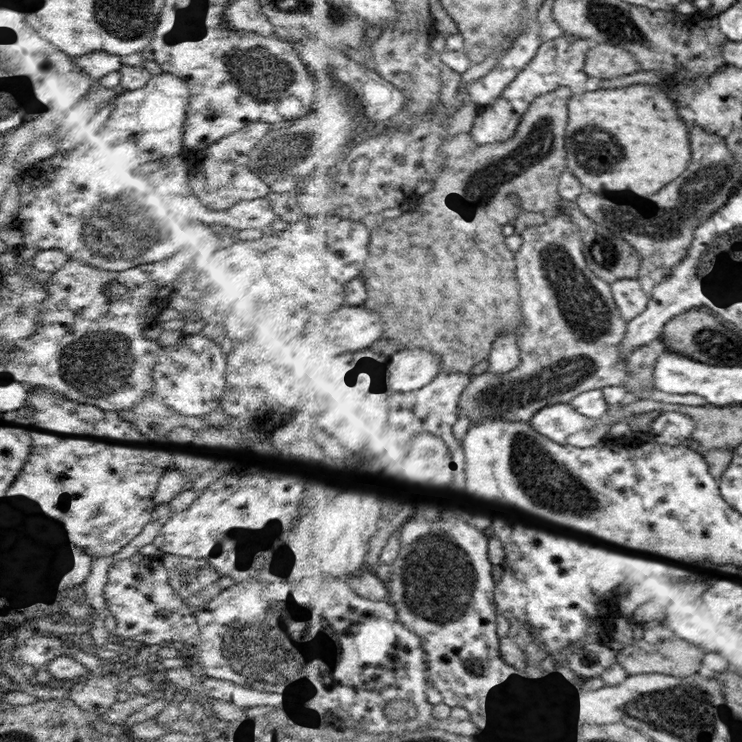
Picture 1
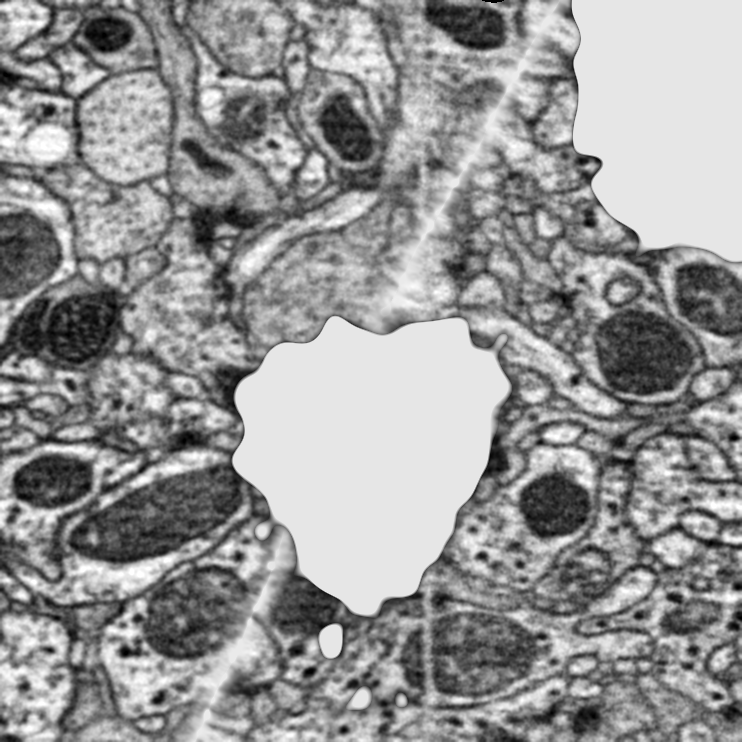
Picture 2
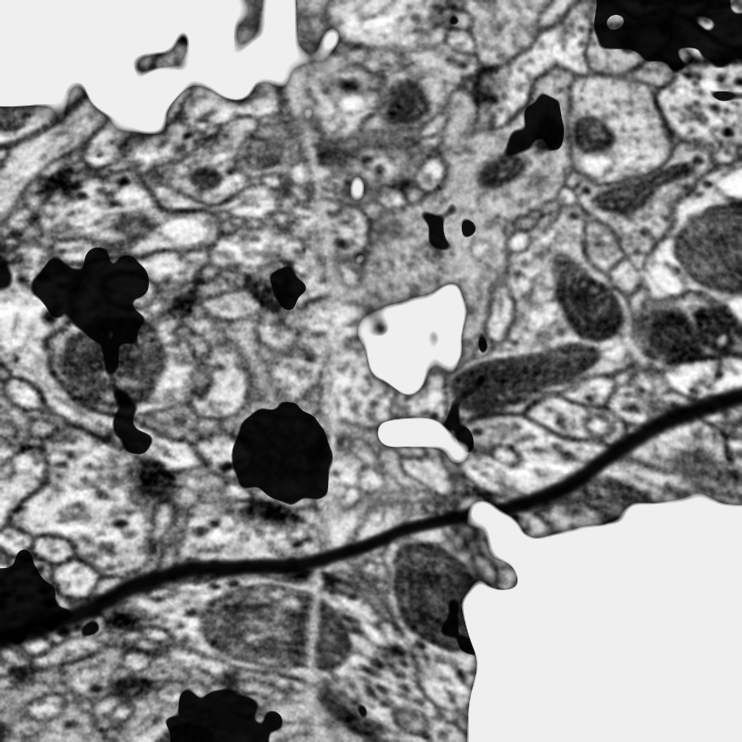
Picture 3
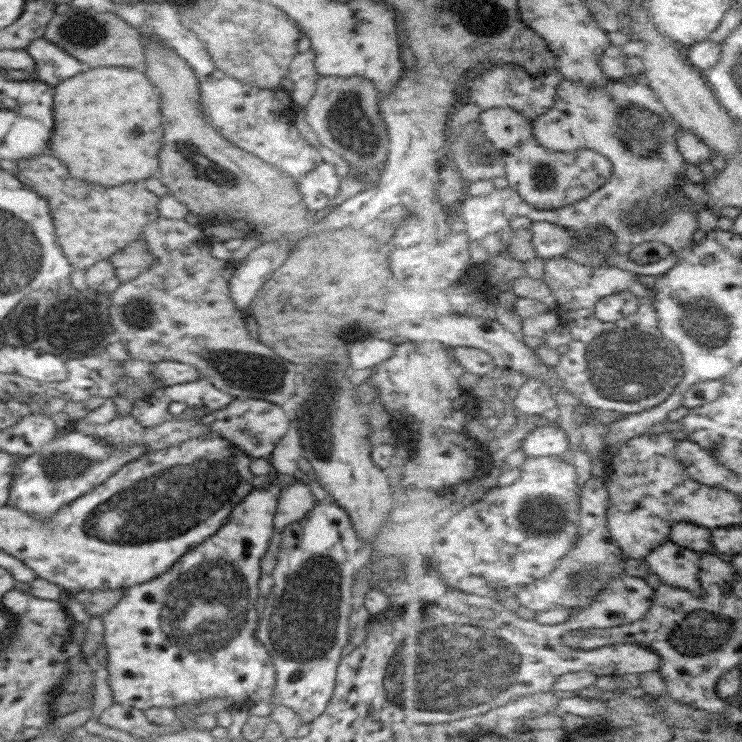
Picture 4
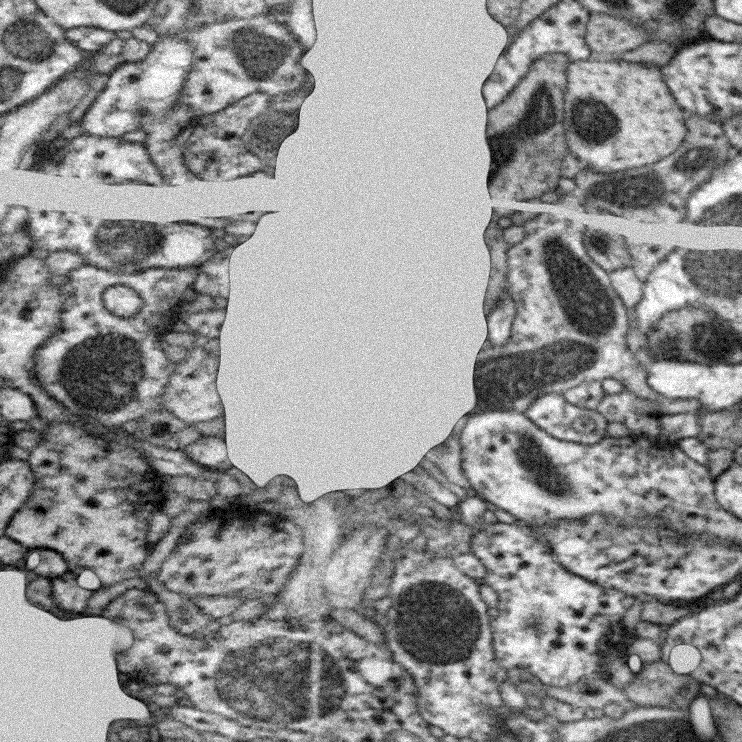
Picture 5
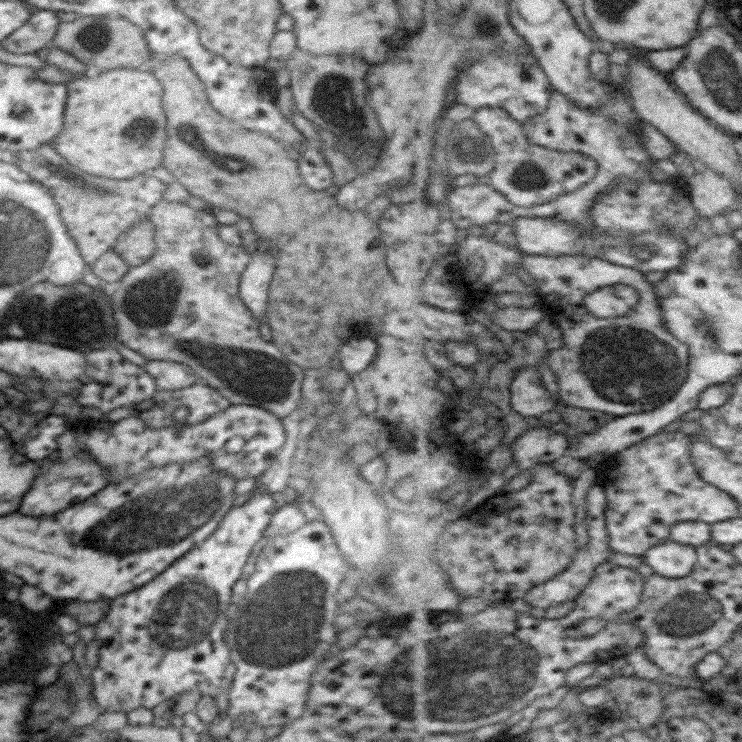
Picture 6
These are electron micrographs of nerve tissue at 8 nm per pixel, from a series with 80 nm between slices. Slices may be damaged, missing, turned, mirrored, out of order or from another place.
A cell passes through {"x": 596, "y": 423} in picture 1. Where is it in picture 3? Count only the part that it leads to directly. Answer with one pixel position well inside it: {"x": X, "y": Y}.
{"x": 556, "y": 414}

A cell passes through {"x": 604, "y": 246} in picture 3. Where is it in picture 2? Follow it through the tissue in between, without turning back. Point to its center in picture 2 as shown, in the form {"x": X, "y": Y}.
{"x": 140, "y": 267}

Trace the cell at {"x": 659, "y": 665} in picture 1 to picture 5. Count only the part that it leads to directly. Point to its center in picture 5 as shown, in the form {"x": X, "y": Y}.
{"x": 657, "y": 685}

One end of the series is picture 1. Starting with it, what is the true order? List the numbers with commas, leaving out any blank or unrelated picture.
1, 5, 3, 6, 4, 2

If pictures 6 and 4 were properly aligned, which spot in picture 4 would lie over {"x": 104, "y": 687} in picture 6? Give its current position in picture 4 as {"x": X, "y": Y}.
{"x": 116, "y": 676}

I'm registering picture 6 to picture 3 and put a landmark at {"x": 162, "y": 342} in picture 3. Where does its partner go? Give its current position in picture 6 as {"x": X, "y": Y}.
{"x": 582, "y": 348}

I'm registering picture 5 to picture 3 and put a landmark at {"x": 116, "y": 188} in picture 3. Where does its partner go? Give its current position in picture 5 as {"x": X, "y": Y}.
{"x": 112, "y": 162}

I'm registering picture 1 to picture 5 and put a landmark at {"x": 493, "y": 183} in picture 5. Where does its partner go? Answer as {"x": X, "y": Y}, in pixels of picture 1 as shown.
{"x": 496, "y": 201}

